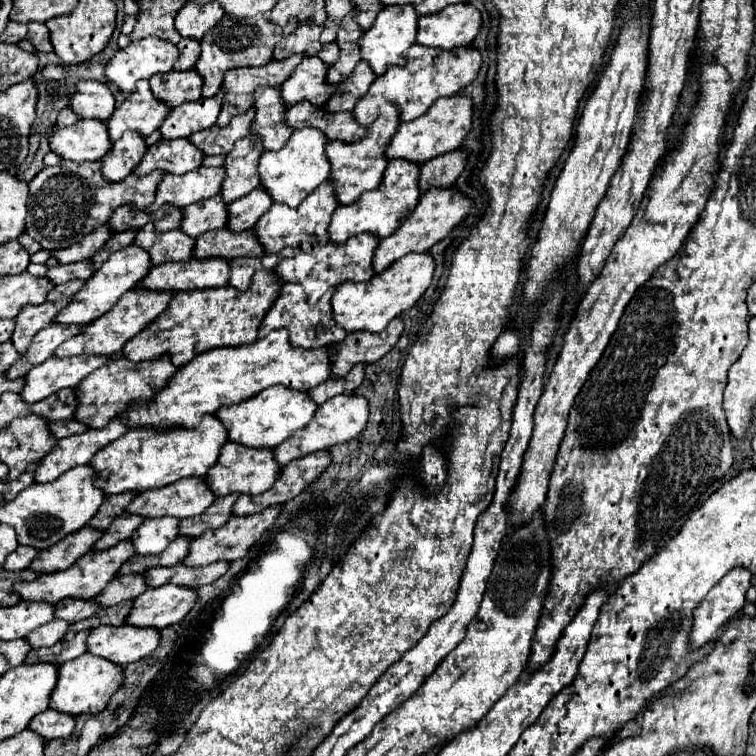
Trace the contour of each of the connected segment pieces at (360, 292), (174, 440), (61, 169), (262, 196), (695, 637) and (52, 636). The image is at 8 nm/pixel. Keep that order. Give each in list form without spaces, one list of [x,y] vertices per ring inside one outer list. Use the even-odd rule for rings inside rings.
[[[425,252],[425,254],[407,254],[399,262],[395,262],[389,270],[375,274],[369,282],[345,282],[335,288],[335,294],[331,298],[331,310],[333,310],[333,320],[339,328],[345,332],[357,332],[357,330],[367,330],[367,332],[381,332],[387,328],[387,324],[397,318],[401,312],[409,310],[429,288],[431,278],[435,270],[435,260]]]
[[[207,414],[207,416],[203,416],[201,424],[193,432],[169,430],[169,434],[153,434],[153,430],[129,430],[127,434],[117,438],[117,442],[111,442],[109,446],[105,446],[105,450],[97,452],[89,460],[89,466],[95,472],[103,472],[103,470],[109,472],[107,480],[95,478],[95,486],[99,490],[103,490],[105,496],[113,496],[113,494],[121,494],[121,492],[145,492],[145,490],[153,490],[153,488],[163,488],[163,486],[173,484],[181,478],[205,476],[205,470],[209,470],[209,466],[213,466],[223,444],[225,444],[225,428],[219,426],[215,416]]]
[[[63,160],[59,166],[43,168],[29,182],[27,234],[33,240],[37,240],[45,250],[71,246],[79,242],[81,236],[107,224],[109,214],[113,214],[115,208],[125,204],[137,210],[137,202],[133,202],[133,190],[129,190],[129,182],[125,182],[125,178],[117,184],[105,182],[101,178],[99,162],[75,164],[75,162]]]
[[[255,188],[247,196],[227,206],[227,228],[231,232],[251,230],[251,226],[257,224],[269,206],[269,194],[265,194],[261,188]]]
[[[733,568],[729,570],[723,580],[719,584],[715,584],[709,594],[705,596],[705,600],[693,610],[693,626],[691,626],[691,634],[689,634],[689,650],[701,650],[707,642],[715,640],[715,634],[721,626],[727,624],[729,618],[733,618],[737,612],[741,612],[741,608],[745,606],[745,594],[749,590],[749,580],[751,580],[751,572],[747,568]]]
[[[51,620],[51,622],[47,622],[47,624],[39,626],[37,630],[29,632],[25,640],[29,642],[29,646],[31,646],[33,650],[43,648],[43,646],[53,646],[53,644],[57,644],[57,642],[61,642],[61,640],[63,640],[63,636],[65,636],[65,630],[67,630],[67,628],[69,628],[69,626],[65,626],[65,622]]]

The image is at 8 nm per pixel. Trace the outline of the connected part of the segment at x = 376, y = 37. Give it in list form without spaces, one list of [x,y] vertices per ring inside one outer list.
[[[387,6],[383,8],[373,26],[369,30],[365,30],[359,38],[359,48],[361,48],[361,58],[369,64],[369,68],[381,76],[387,70],[387,64],[401,64],[403,58],[401,54],[413,46],[413,30],[417,30],[417,14],[413,14],[413,10],[409,10],[409,6]]]

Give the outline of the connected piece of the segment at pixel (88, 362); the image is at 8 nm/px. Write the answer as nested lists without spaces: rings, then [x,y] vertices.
[[[49,358],[39,366],[33,366],[25,374],[25,386],[21,400],[27,404],[39,402],[63,388],[75,388],[89,372],[103,366],[107,358]]]

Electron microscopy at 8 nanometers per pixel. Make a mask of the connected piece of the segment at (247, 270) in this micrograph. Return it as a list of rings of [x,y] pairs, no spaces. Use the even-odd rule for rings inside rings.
[[[237,258],[237,260],[229,260],[231,276],[229,276],[227,284],[243,292],[249,286],[249,278],[253,276],[253,272],[261,266],[259,262],[261,262],[261,258]]]

